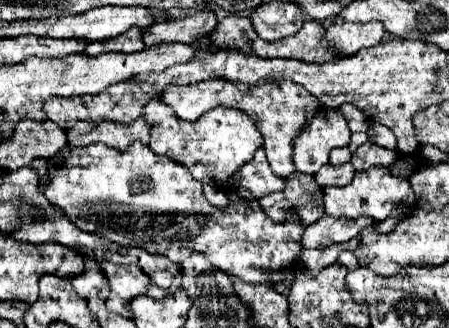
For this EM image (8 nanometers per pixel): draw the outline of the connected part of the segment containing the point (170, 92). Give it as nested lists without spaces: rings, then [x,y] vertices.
[[[202,80],[192,86],[168,86],[162,92],[162,100],[174,110],[174,114],[180,120],[194,122],[214,106],[230,106],[246,112],[258,132],[264,136],[264,150],[270,162],[270,168],[280,178],[288,178],[292,172],[296,172],[296,164],[292,160],[292,144],[296,136],[308,126],[308,120],[320,112],[322,104],[312,96],[306,88],[300,88],[292,82],[280,82],[280,84],[228,84],[228,80]]]

